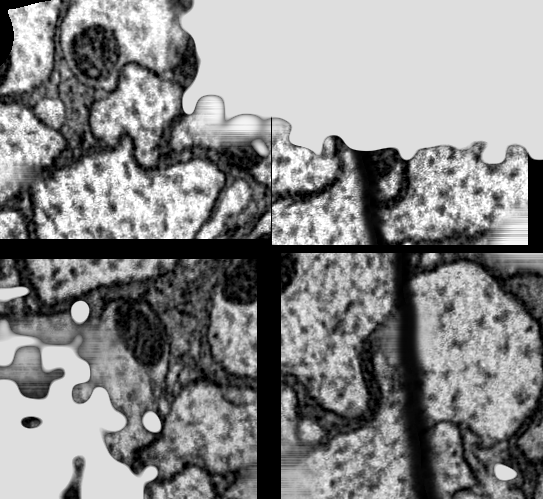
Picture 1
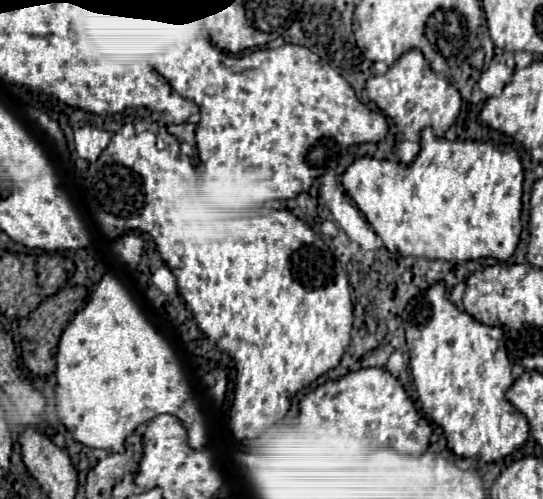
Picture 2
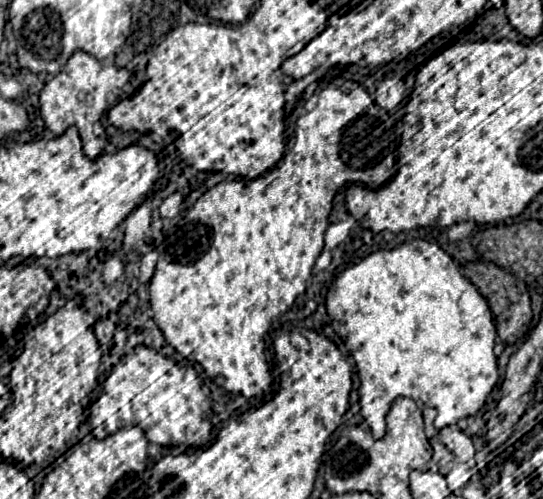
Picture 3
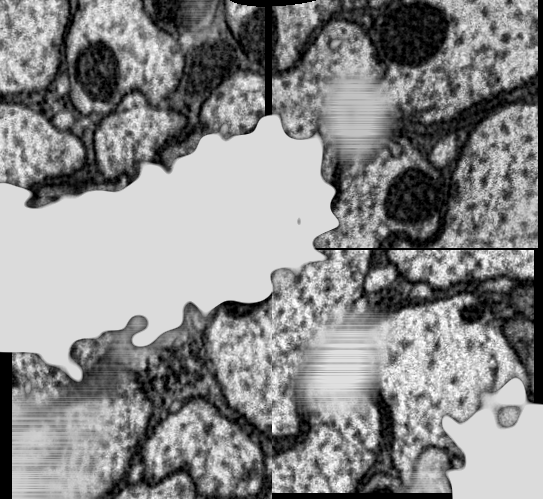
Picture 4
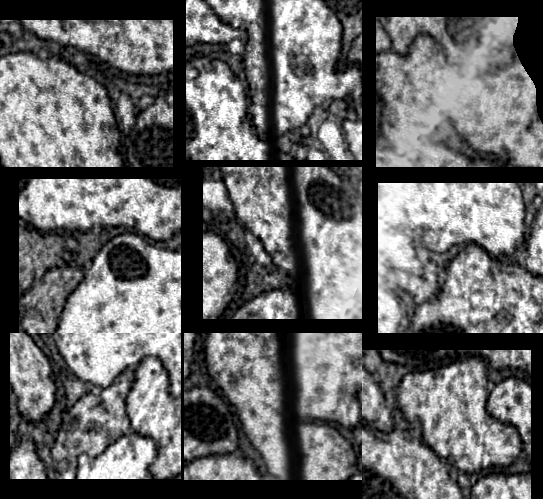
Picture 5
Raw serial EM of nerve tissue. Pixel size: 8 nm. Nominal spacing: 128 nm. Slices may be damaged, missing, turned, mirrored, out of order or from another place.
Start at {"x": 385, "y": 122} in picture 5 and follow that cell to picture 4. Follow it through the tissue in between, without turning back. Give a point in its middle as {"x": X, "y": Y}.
{"x": 126, "y": 142}

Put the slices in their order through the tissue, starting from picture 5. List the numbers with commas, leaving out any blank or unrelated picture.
5, 4, 3, 2, 1

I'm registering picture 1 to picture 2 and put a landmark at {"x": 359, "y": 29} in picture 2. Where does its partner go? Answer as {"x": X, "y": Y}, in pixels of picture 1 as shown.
{"x": 185, "y": 40}

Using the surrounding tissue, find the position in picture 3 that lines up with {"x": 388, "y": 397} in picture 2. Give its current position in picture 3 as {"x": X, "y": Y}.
{"x": 120, "y": 374}

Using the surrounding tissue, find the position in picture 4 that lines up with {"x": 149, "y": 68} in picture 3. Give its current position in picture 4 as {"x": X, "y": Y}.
{"x": 199, "y": 105}

